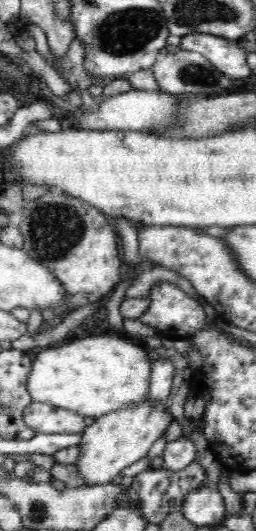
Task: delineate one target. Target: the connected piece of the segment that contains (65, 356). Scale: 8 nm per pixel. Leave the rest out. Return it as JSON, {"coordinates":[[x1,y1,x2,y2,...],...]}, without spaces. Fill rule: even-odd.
{"coordinates":[[112,335,40,349,28,375,28,392,33,402,47,402,95,419,128,408,149,395,153,361,145,350,141,342]]}

